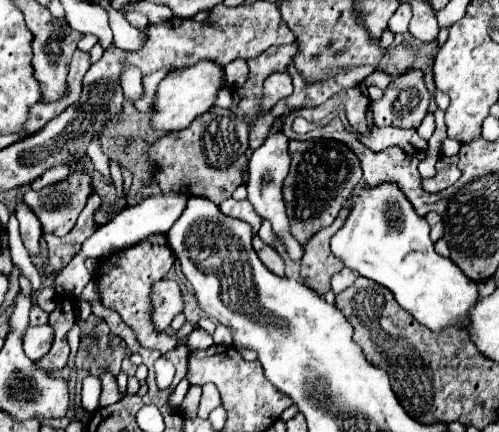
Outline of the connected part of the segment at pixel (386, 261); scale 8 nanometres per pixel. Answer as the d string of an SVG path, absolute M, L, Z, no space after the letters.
M396 184L368 186L362 192L344 226L332 236L332 252L360 276L386 286L394 294L398 304L432 332L446 332L450 328L456 328L468 334L468 312L480 298L478 284L474 280L468 280L468 276L464 276L464 272L460 272L460 268L456 268L450 258L444 258L434 250L434 242L428 236L426 220L414 212L412 204L406 200Z

